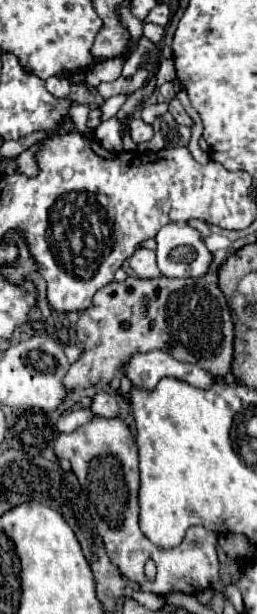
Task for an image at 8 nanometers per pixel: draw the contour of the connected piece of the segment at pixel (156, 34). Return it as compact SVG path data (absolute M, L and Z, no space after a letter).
M144 23L144 37L148 37L150 41L158 43L164 35L164 29L160 25L154 25L154 23Z

